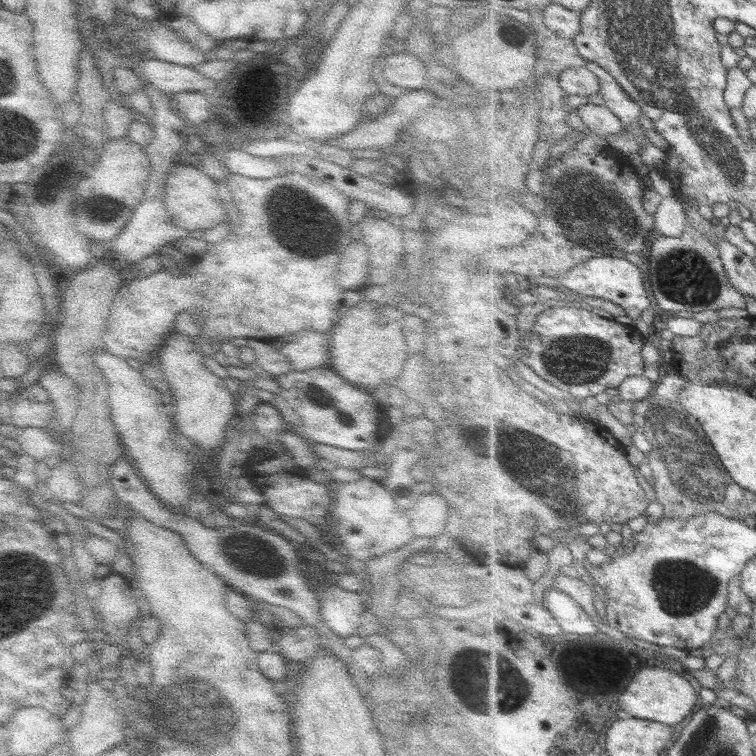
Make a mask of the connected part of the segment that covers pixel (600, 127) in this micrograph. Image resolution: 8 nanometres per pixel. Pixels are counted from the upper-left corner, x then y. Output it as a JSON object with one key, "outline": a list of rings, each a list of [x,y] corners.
{"outline":[[[588,102],[586,105],[581,105],[578,112],[583,122],[588,126],[588,131],[601,137],[620,135],[625,129],[623,120],[606,105]]]}

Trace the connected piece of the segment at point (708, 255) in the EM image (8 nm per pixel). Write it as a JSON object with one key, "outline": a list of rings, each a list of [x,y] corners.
{"outline":[[[688,219],[688,228],[680,238],[654,236],[647,250],[646,262],[649,265],[649,283],[662,310],[694,318],[694,314],[707,310],[748,308],[748,298],[730,282],[719,249],[723,239],[719,233],[696,230],[691,219]]]}

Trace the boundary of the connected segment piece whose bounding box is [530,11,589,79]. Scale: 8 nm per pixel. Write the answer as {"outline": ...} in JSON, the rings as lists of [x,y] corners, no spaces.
{"outline":[[[545,11],[530,12],[530,16],[534,18],[533,31],[538,37],[539,64],[537,68],[542,70],[542,72],[536,72],[537,79],[541,76],[544,78],[546,76],[561,76],[562,72],[568,68],[587,66],[589,60],[580,54],[574,41],[562,39],[562,37],[546,27]]]}

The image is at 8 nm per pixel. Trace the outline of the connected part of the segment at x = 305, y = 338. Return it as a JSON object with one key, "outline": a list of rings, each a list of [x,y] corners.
{"outline":[[[314,329],[302,330],[295,338],[284,343],[281,351],[291,360],[293,369],[307,371],[322,365],[329,365],[331,358],[330,333]]]}

